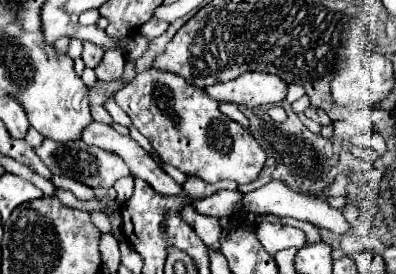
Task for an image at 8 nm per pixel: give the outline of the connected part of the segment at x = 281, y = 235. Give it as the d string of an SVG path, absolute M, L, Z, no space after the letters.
M260 222L256 226L256 238L270 256L290 246L302 248L306 242L306 236L302 230L292 228L288 224L280 224L280 222Z

